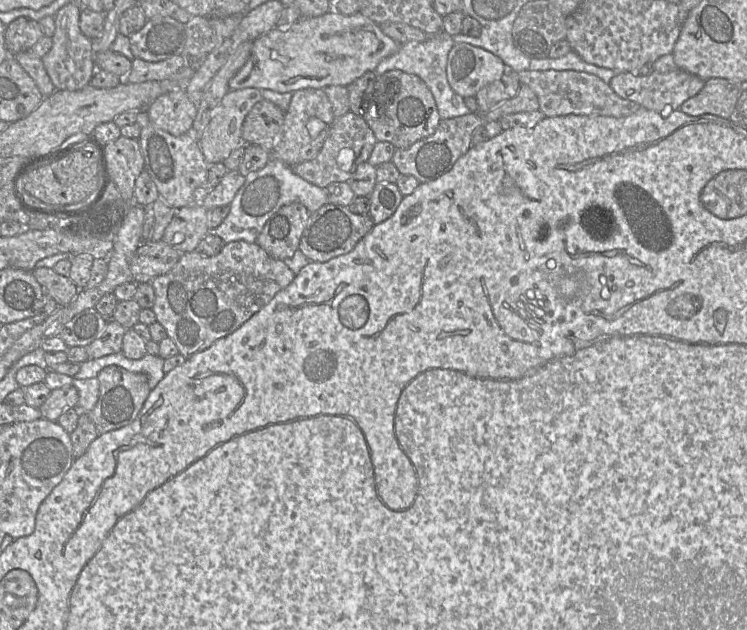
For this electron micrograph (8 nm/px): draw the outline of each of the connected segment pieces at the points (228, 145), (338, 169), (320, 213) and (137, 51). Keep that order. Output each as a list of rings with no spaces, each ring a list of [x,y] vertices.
[[[257,88],[229,90],[226,93],[215,109],[203,135],[197,140],[200,150],[209,165],[223,163],[233,150],[240,145],[245,145],[242,140],[242,125],[244,119],[252,107],[262,99],[260,90]]]
[[[348,111],[334,121],[323,147],[315,158],[289,167],[304,180],[321,188],[326,188],[334,182],[347,182],[357,167],[368,161],[376,142],[376,137],[365,120]]]
[[[326,203],[310,214],[302,233],[299,249],[313,262],[325,262],[351,251],[374,226],[370,215],[352,213],[346,206]]]
[[[171,17],[148,19],[143,28],[129,37],[135,58],[158,62],[183,55],[185,24]]]

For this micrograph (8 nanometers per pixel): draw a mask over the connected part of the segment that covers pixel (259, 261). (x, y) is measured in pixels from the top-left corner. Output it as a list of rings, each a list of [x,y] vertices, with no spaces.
[[[233,241],[226,243],[214,256],[204,256],[196,251],[184,253],[169,272],[153,278],[150,282],[155,291],[152,310],[156,321],[165,328],[179,353],[187,359],[237,330],[269,303],[276,293],[287,287],[295,276],[284,261],[271,257],[257,243]]]

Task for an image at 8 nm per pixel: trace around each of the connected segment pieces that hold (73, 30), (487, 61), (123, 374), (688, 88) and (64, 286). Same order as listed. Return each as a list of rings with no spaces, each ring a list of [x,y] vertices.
[[[71,2],[61,7],[54,16],[55,32],[53,44],[41,59],[56,90],[80,90],[90,81],[96,71],[92,40],[85,36],[79,27],[81,4]]]
[[[458,42],[449,51],[448,83],[463,98],[475,97],[479,90],[501,78],[504,72],[503,61],[483,48]]]
[[[116,365],[104,367],[97,375],[97,379],[99,398],[94,409],[88,414],[95,424],[98,435],[102,435],[132,423],[139,415],[151,389],[145,374],[133,373]]]
[[[678,68],[668,73],[653,71],[647,76],[639,76],[633,72],[619,72],[611,79],[609,85],[620,97],[633,101],[648,110],[667,114],[680,109],[686,100],[698,94],[704,87],[705,81]]]
[[[35,267],[32,273],[58,306],[70,303],[79,291],[68,276],[56,273],[53,268]]]

